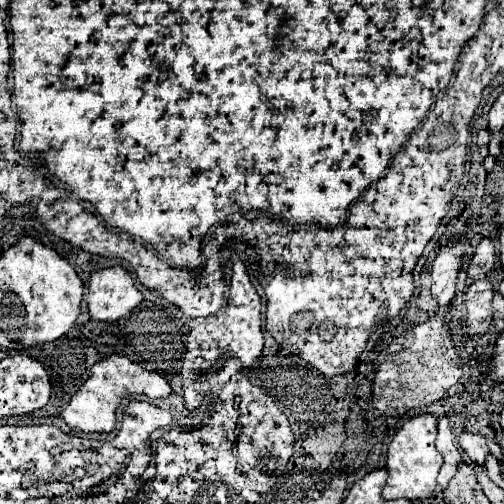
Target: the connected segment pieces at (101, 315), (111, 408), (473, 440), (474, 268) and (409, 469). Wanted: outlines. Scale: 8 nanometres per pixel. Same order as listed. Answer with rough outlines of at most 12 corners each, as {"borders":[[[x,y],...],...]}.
{"borders":[[[122,266],[90,274],[88,312],[114,322],[142,304]],[[120,354],[94,364],[62,418],[110,434],[126,396],[168,398],[160,374]],[[462,432],[460,446],[474,464],[490,454],[484,436]],[[482,238],[466,270],[468,280],[478,280],[496,264],[496,248]],[[437,418],[406,420],[388,448],[386,500],[432,496]]]}

